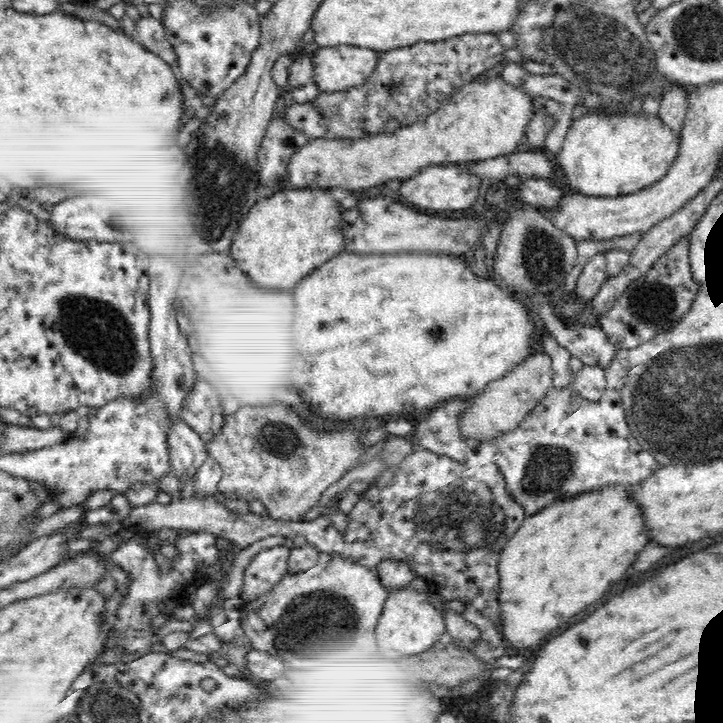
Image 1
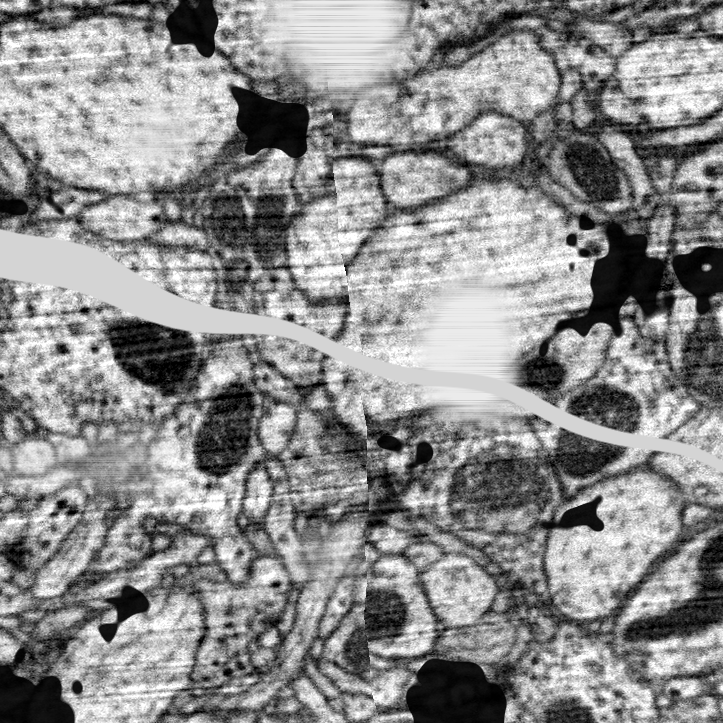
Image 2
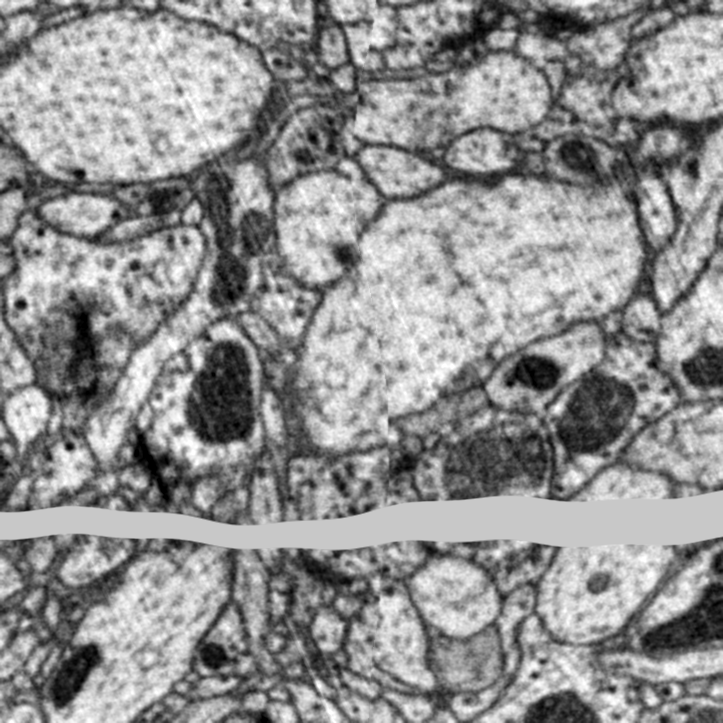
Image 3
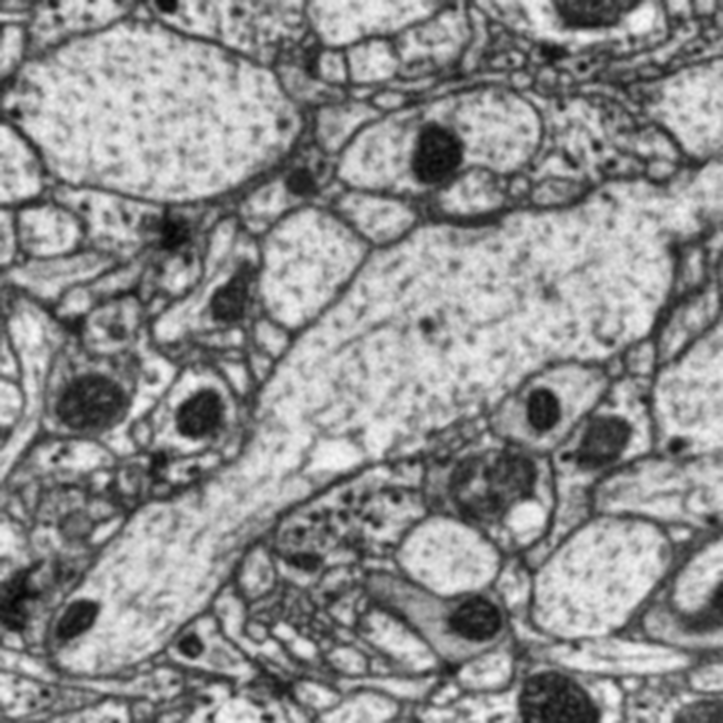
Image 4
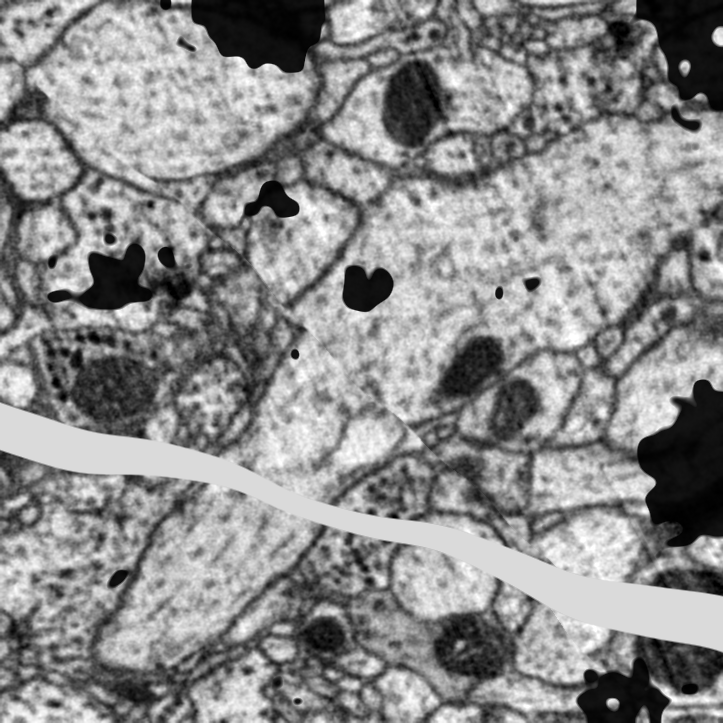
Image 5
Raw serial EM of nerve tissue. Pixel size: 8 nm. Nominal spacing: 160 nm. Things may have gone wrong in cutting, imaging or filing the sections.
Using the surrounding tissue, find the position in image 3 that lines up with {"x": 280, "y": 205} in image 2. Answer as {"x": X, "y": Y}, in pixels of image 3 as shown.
{"x": 276, "y": 174}

